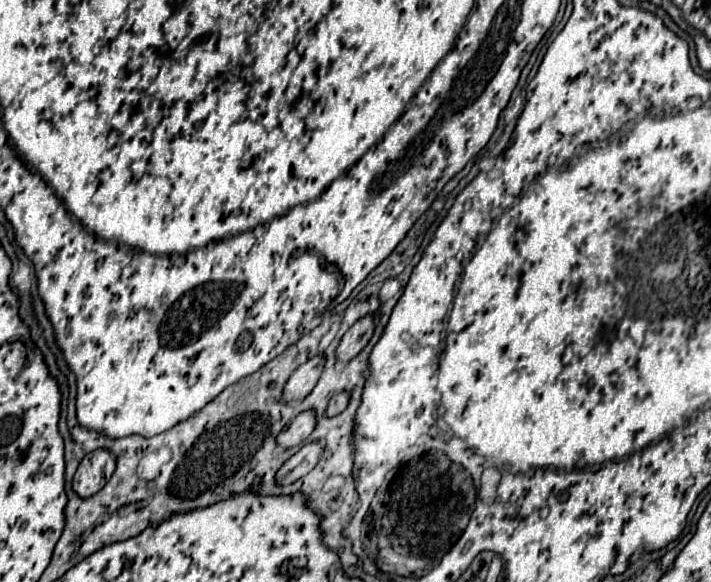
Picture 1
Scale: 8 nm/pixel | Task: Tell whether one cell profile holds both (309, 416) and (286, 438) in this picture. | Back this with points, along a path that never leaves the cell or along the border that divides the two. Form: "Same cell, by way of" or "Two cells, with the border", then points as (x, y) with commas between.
Same cell, by way of (301, 429)

